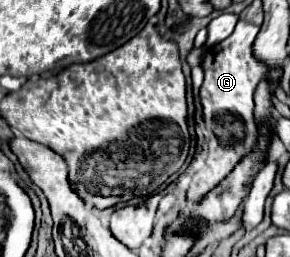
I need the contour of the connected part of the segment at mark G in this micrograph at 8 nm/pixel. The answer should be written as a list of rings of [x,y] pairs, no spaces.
[[[237,23],[235,31],[225,41],[221,41],[221,47],[209,49],[201,61],[205,81],[199,97],[203,107],[203,121],[211,133],[211,139],[209,157],[205,165],[193,175],[191,187],[187,189],[187,201],[191,203],[203,201],[203,197],[215,189],[227,177],[227,173],[231,173],[231,169],[235,169],[235,165],[255,147],[259,129],[253,117],[253,91],[267,70],[253,55],[253,41],[259,31],[260,27],[253,23]]]

